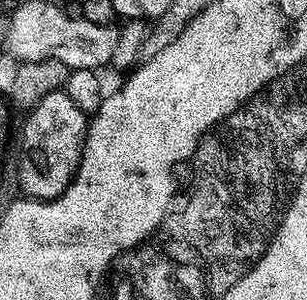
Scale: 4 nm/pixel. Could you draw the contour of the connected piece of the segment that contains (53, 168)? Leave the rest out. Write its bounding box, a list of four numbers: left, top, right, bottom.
[16,90,88,200]

